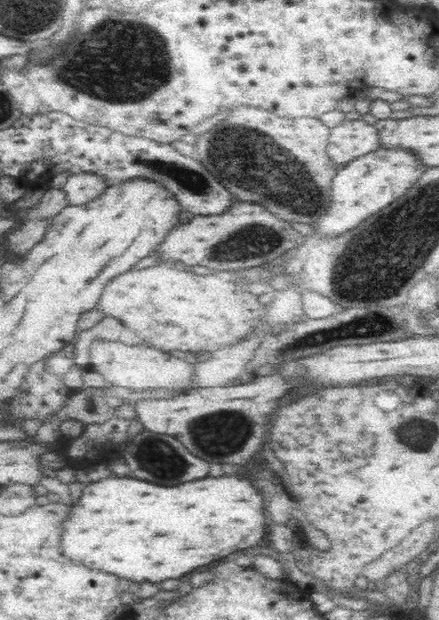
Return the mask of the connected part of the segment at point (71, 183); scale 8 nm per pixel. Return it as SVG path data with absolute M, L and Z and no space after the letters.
M83 173L66 175L63 191L69 206L80 206L94 200L108 188L100 175Z

